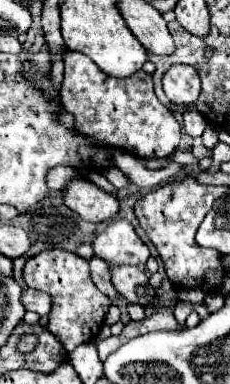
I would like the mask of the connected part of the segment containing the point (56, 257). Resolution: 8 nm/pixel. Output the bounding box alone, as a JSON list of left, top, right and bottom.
[23,250,111,352]

